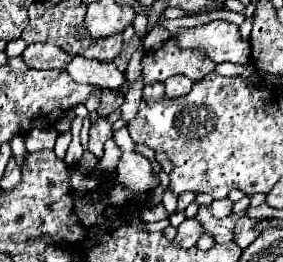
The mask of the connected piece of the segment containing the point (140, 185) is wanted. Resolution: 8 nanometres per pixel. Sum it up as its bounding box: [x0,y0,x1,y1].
[113,128,160,193]

